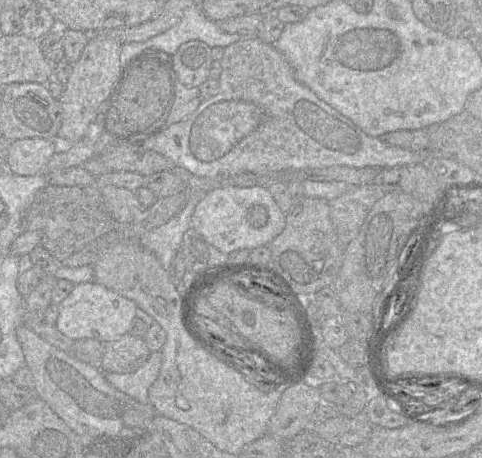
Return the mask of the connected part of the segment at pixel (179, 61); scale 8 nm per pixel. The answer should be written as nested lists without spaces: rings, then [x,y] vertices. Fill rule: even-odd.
[[[197,40],[182,44],[170,61],[175,78],[187,87],[199,87],[208,80],[214,61],[211,49]]]

